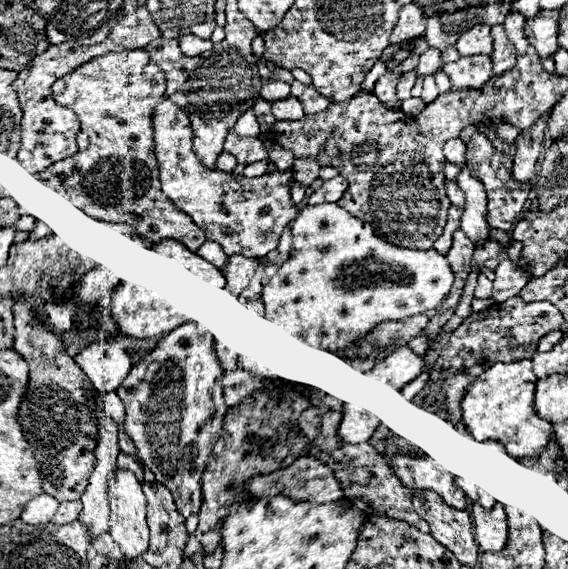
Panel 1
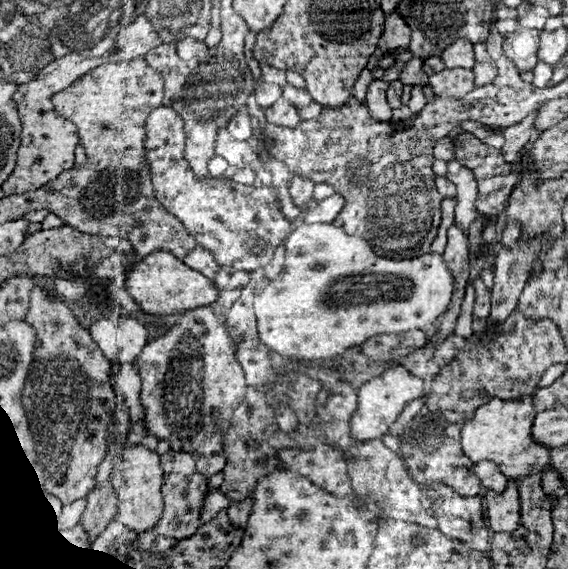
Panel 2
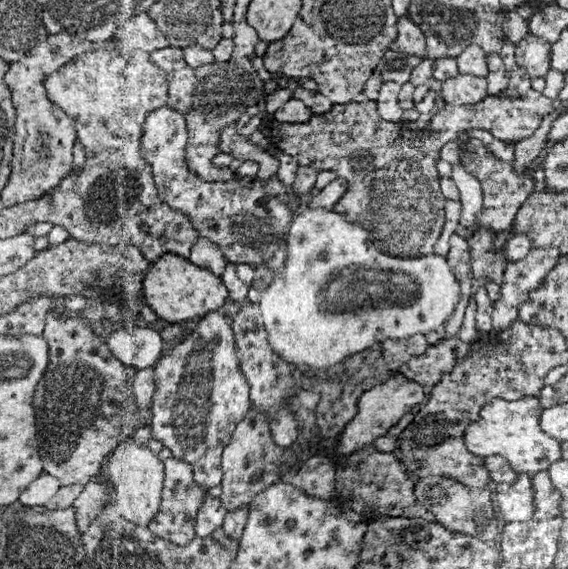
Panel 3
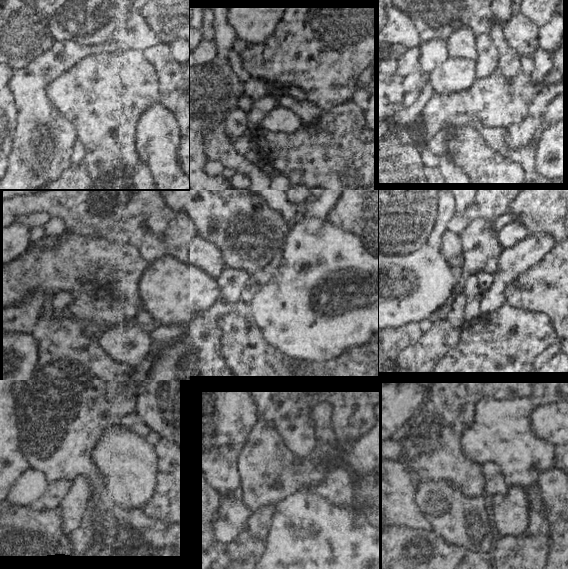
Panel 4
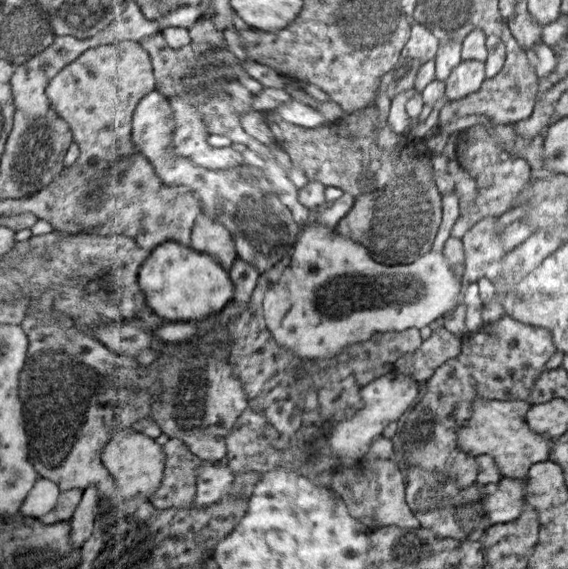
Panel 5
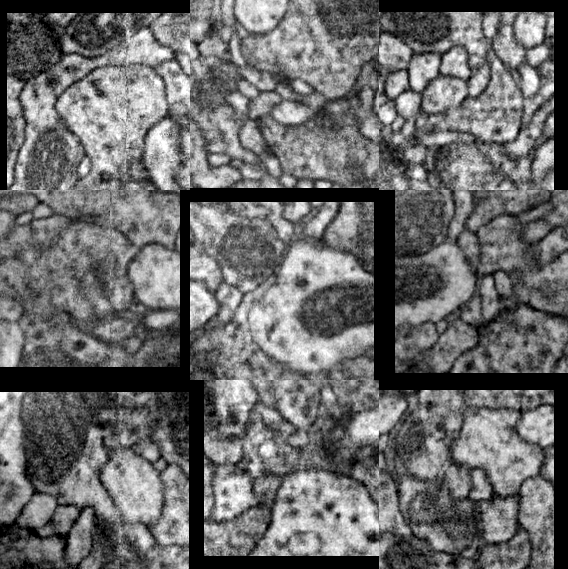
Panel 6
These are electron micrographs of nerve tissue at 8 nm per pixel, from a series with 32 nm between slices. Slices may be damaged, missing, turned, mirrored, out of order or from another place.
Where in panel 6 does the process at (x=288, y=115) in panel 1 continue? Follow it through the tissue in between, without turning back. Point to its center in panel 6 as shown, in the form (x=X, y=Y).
(x=289, y=113)

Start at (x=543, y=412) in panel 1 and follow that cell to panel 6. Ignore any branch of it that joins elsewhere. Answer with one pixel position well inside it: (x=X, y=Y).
(x=545, y=426)

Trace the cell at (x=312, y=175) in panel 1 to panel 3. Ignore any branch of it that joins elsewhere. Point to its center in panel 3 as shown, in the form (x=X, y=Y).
(x=306, y=179)

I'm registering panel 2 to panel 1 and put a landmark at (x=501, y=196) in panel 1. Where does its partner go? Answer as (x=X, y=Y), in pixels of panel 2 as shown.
(x=491, y=180)

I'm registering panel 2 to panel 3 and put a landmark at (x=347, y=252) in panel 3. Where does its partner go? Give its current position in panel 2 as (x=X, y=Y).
(x=345, y=262)

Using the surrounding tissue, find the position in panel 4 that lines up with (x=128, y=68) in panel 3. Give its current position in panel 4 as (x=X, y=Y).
(x=122, y=68)

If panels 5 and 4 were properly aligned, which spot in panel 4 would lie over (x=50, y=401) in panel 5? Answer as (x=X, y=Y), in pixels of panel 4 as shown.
(x=43, y=397)

